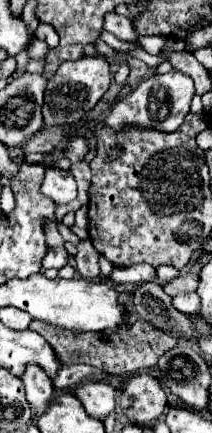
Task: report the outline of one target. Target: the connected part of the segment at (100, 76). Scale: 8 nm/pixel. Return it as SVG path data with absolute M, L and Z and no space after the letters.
M84 56L80 60L68 60L58 66L56 74L48 80L46 92L44 92L44 124L72 124L84 118L86 112L90 112L96 102L102 98L102 94L108 90L112 78L110 78L110 66L106 58L102 56Z

